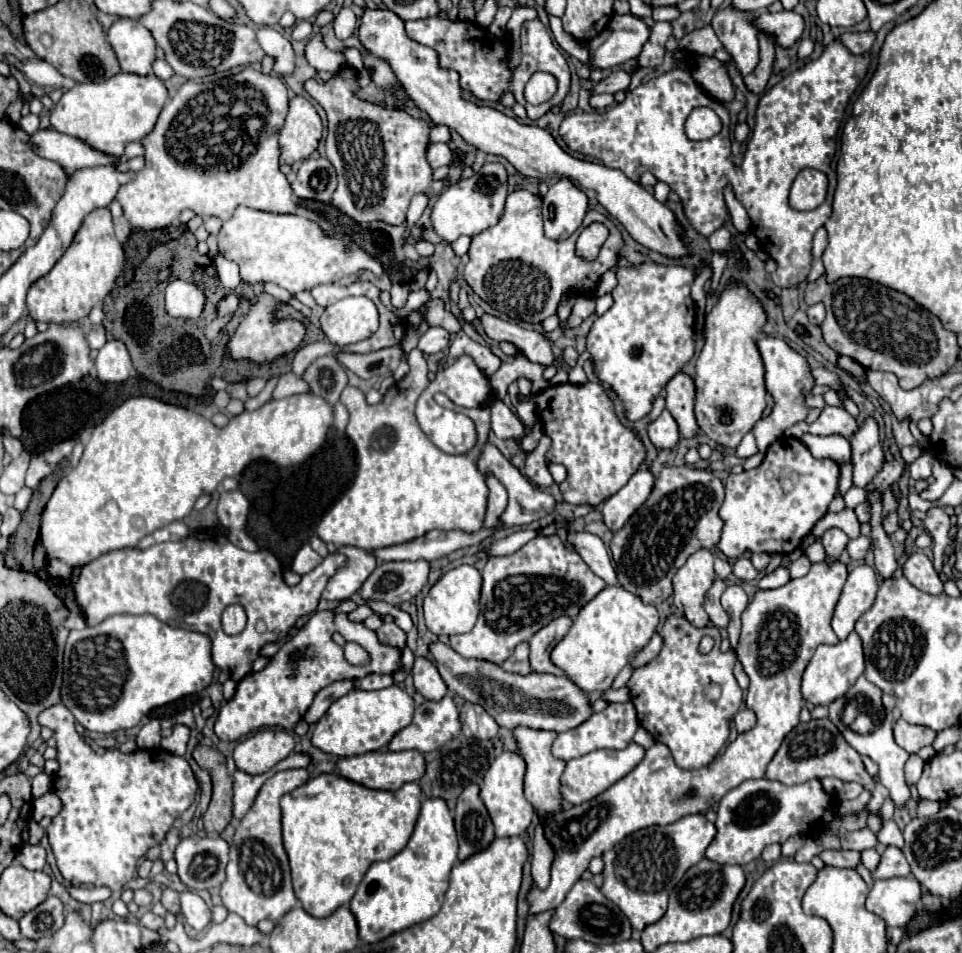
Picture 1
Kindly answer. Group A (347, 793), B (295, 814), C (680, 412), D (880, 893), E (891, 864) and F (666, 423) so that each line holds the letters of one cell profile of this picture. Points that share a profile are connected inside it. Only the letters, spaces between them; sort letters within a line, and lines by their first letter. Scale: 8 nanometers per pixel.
A B
C
D
E
F

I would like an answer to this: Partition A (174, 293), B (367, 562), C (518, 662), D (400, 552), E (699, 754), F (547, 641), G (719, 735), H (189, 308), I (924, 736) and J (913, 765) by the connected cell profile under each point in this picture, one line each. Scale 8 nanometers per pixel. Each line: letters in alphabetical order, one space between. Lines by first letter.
A H
B
C
D
E G
F
I
J

